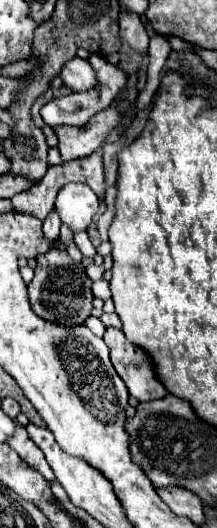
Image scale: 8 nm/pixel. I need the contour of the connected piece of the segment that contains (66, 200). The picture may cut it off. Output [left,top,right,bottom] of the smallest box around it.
[56,184,98,232]

